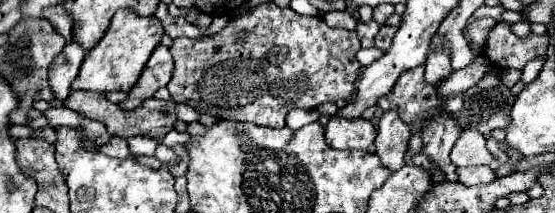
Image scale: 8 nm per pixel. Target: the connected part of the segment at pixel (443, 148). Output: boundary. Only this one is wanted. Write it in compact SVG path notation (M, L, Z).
M437 113L431 115L425 121L425 127L421 131L421 139L423 139L423 153L437 165L441 167L441 171L445 173L447 181L455 181L455 165L449 159L449 151L453 147L453 143L457 141L461 133L461 127L457 125L457 121L449 115L449 113Z

